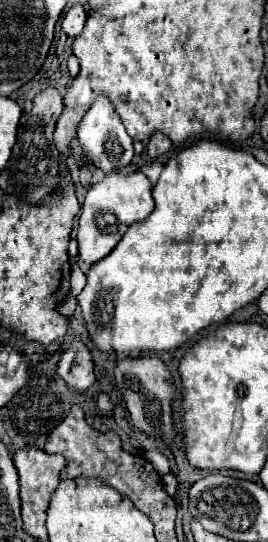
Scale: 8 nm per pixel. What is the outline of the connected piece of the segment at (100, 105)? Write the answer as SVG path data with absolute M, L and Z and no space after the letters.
M98 98L92 108L86 112L86 116L82 118L80 126L78 126L78 142L88 158L88 162L102 170L102 172L114 172L114 170L120 170L124 166L130 164L132 156L134 156L134 148L132 148L132 138L128 136L120 116L116 114L114 106L110 100L106 98Z

